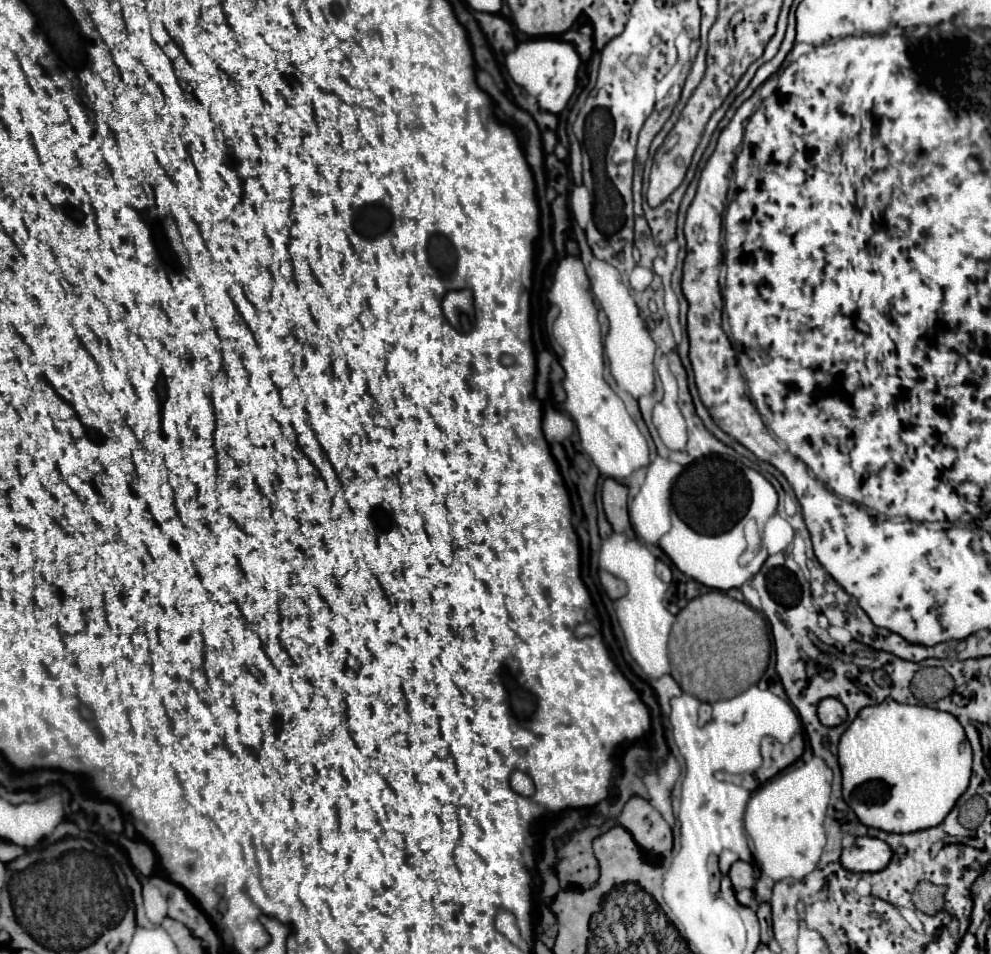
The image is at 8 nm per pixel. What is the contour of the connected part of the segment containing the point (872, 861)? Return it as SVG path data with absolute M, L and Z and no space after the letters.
M856 837L854 845L842 851L842 865L848 871L882 871L892 859L892 849L876 837Z

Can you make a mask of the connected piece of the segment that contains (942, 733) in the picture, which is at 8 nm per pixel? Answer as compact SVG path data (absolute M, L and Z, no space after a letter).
M886 699L880 705L864 707L844 731L838 745L838 761L842 769L842 797L862 825L886 833L914 833L940 825L956 805L958 797L968 789L972 747L964 727L954 715L924 705L904 705Z

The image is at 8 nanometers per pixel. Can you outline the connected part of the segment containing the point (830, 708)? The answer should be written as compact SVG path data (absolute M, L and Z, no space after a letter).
M826 697L818 705L818 717L820 717L820 723L822 725L836 727L836 725L840 725L846 719L846 707L838 699Z

